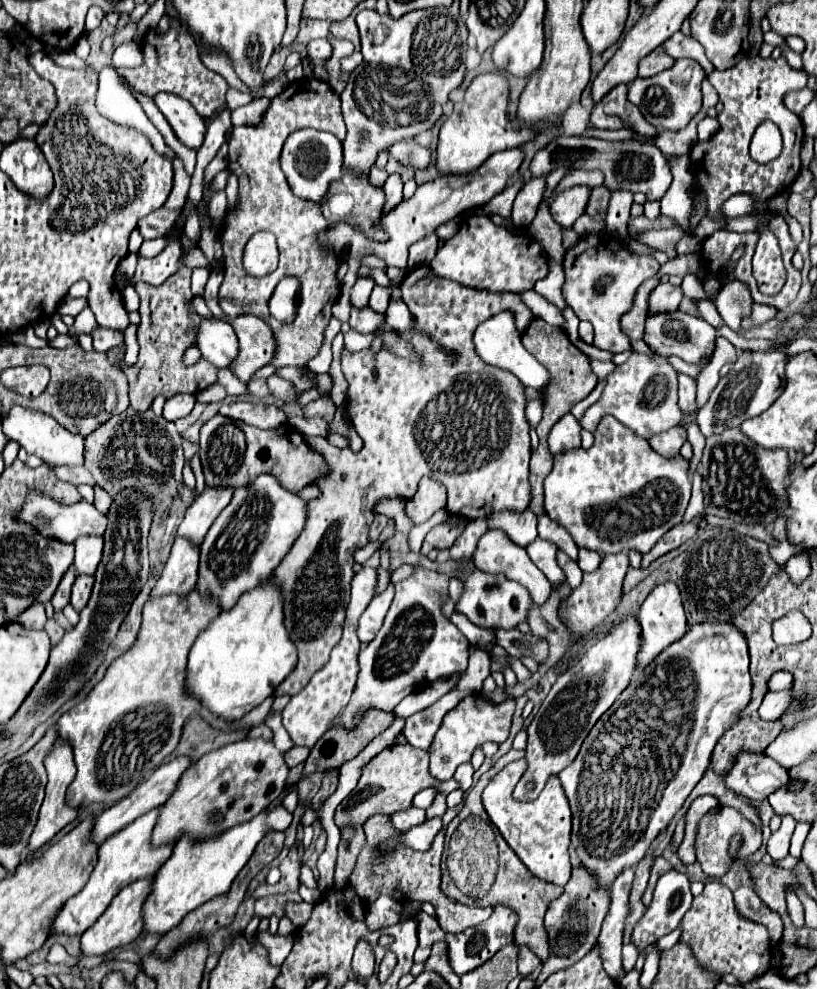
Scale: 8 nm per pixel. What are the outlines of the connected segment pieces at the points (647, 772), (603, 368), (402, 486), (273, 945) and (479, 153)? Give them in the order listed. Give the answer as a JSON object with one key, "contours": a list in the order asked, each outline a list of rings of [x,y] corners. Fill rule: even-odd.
{"contours":[[[[712,622],[694,624],[680,640],[660,652],[652,664],[640,670],[640,676],[594,724],[572,766],[560,772],[558,778],[572,810],[570,842],[600,888],[610,890],[624,868],[632,868],[644,858],[654,838],[668,826],[704,776],[714,746],[740,720],[750,702],[748,664],[748,646],[738,628]]],[[[592,360],[592,370],[594,370],[594,374],[598,376],[598,382],[606,380],[606,378],[614,372],[614,368],[616,368],[614,362],[600,362],[600,360]]],[[[428,266],[410,270],[402,282],[402,300],[410,308],[418,324],[418,334],[404,332],[412,340],[416,352],[422,356],[422,364],[412,358],[404,360],[392,356],[388,350],[372,354],[370,350],[350,352],[342,348],[342,372],[348,380],[348,418],[352,420],[358,436],[364,440],[364,448],[354,454],[350,450],[340,450],[316,436],[304,436],[308,448],[318,452],[328,464],[328,476],[320,476],[314,484],[320,488],[320,496],[310,500],[306,506],[306,526],[300,532],[296,544],[284,556],[280,566],[270,576],[284,596],[284,624],[290,632],[292,642],[298,648],[298,664],[292,674],[276,688],[274,696],[296,694],[316,674],[330,658],[332,648],[340,642],[344,612],[350,600],[350,582],[354,576],[354,552],[370,542],[370,524],[376,516],[376,506],[384,498],[402,498],[408,500],[414,496],[420,478],[430,476],[436,482],[442,482],[448,490],[446,510],[454,516],[466,518],[490,518],[500,510],[526,510],[530,494],[530,436],[528,422],[524,418],[524,394],[522,384],[516,376],[506,370],[490,368],[490,364],[476,364],[476,350],[472,344],[472,334],[486,318],[512,308],[516,312],[516,326],[520,332],[530,324],[532,312],[526,304],[512,292],[492,292],[484,288],[470,288],[436,276]],[[442,344],[448,352],[454,352],[456,358],[446,358],[444,352],[436,348]],[[372,372],[378,372],[374,378]]],[[[258,931],[257,939],[268,950],[274,966],[282,966],[284,958],[292,948],[292,936],[271,935],[269,932]]],[[[480,74],[466,88],[464,100],[454,104],[454,112],[440,128],[436,146],[436,168],[440,174],[470,174],[478,170],[494,152],[522,146],[534,134],[512,126],[506,118],[508,82],[500,74]]]]}

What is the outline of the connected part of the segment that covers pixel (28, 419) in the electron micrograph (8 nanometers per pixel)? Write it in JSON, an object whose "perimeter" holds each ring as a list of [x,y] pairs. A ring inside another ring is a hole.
{"perimeter":[[[12,408],[8,416],[2,418],[2,430],[8,438],[16,440],[22,448],[26,448],[28,454],[36,454],[38,458],[44,460],[50,468],[56,466],[82,466],[84,464],[84,436],[68,432],[62,428],[52,416],[44,412],[34,412],[34,410],[24,410],[24,408]]]}

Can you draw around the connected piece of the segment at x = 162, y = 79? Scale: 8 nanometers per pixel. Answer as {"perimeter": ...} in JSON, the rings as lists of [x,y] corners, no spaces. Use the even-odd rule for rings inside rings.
{"perimeter":[[[156,28],[150,30],[144,38],[144,58],[146,58],[144,66],[132,68],[126,74],[128,82],[140,92],[148,96],[154,96],[156,92],[162,90],[172,92],[188,100],[200,116],[212,116],[218,108],[224,106],[224,94],[228,90],[228,84],[220,74],[208,70],[202,64],[196,42],[192,40],[192,36],[188,36],[186,30],[184,32],[170,30],[166,34],[160,34]]]}

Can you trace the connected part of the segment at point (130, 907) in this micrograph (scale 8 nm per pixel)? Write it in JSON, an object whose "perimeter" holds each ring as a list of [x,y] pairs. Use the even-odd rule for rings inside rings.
{"perimeter":[[[148,880],[134,882],[118,892],[118,896],[110,902],[104,914],[80,936],[82,956],[104,956],[116,948],[122,948],[134,942],[140,936],[140,900],[144,900],[144,888],[148,888]]]}

